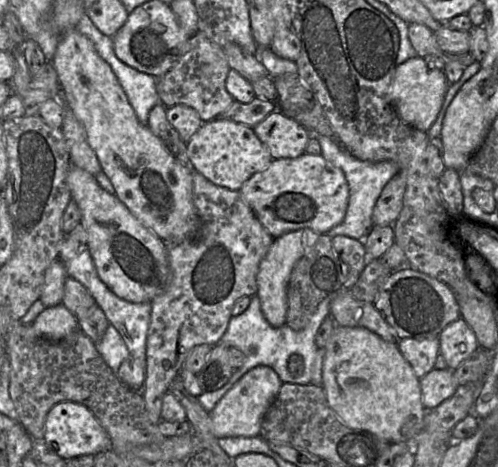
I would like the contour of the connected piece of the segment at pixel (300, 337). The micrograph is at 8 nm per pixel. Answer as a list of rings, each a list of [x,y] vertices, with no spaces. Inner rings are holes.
[[[332,293],[319,303],[309,323],[300,331],[291,329],[287,324],[278,328],[271,326],[262,313],[259,298],[252,296],[248,308],[240,315],[231,317],[226,332],[217,343],[240,349],[245,355],[244,363],[239,369],[235,369],[224,386],[215,391],[204,392],[198,396],[202,407],[207,412],[210,412],[226,392],[247,371],[256,366],[271,367],[278,374],[282,383],[321,385],[325,347],[317,348],[315,336],[320,325],[330,314],[329,304],[336,294]]]

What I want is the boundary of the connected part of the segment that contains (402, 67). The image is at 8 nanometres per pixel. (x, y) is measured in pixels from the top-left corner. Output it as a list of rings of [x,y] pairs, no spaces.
[[[416,55],[395,67],[389,86],[389,103],[402,121],[419,130],[427,131],[437,118],[449,84],[443,70],[429,68],[423,57]]]

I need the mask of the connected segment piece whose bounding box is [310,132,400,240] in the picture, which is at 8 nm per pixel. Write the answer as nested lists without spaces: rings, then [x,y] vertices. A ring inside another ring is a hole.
[[[310,132],[310,137],[316,137],[321,147],[321,154],[334,166],[340,168],[346,178],[349,195],[345,217],[341,223],[332,227],[325,235],[334,237],[345,235],[357,240],[363,240],[372,228],[372,213],[381,191],[388,181],[400,171],[400,166],[391,160],[363,161],[353,156],[344,146],[341,146],[334,138],[316,135]]]

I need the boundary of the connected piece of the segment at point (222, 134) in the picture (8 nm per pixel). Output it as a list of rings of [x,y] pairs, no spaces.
[[[223,117],[204,122],[186,144],[189,165],[215,185],[230,190],[240,190],[246,180],[273,160],[252,127]]]

